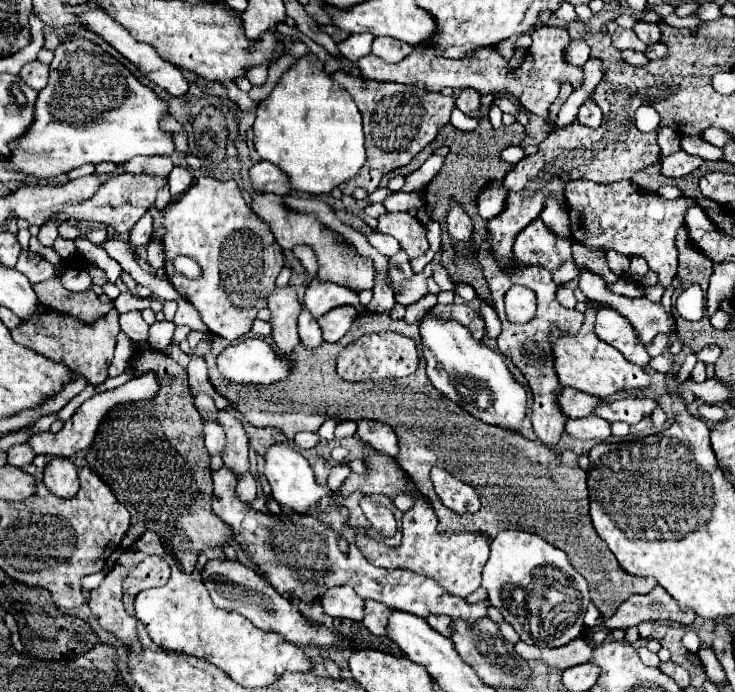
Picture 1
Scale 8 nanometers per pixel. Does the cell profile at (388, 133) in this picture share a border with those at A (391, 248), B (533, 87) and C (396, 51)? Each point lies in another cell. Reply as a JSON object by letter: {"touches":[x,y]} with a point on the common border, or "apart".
{"A":"apart","B":{"touches":[400,82]},"C":"apart"}

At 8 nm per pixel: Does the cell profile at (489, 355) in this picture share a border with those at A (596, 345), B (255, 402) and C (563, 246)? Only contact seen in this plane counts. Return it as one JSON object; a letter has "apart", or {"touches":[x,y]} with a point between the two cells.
{"A":"apart","B":{"touches":[467,410]},"C":"apart"}

